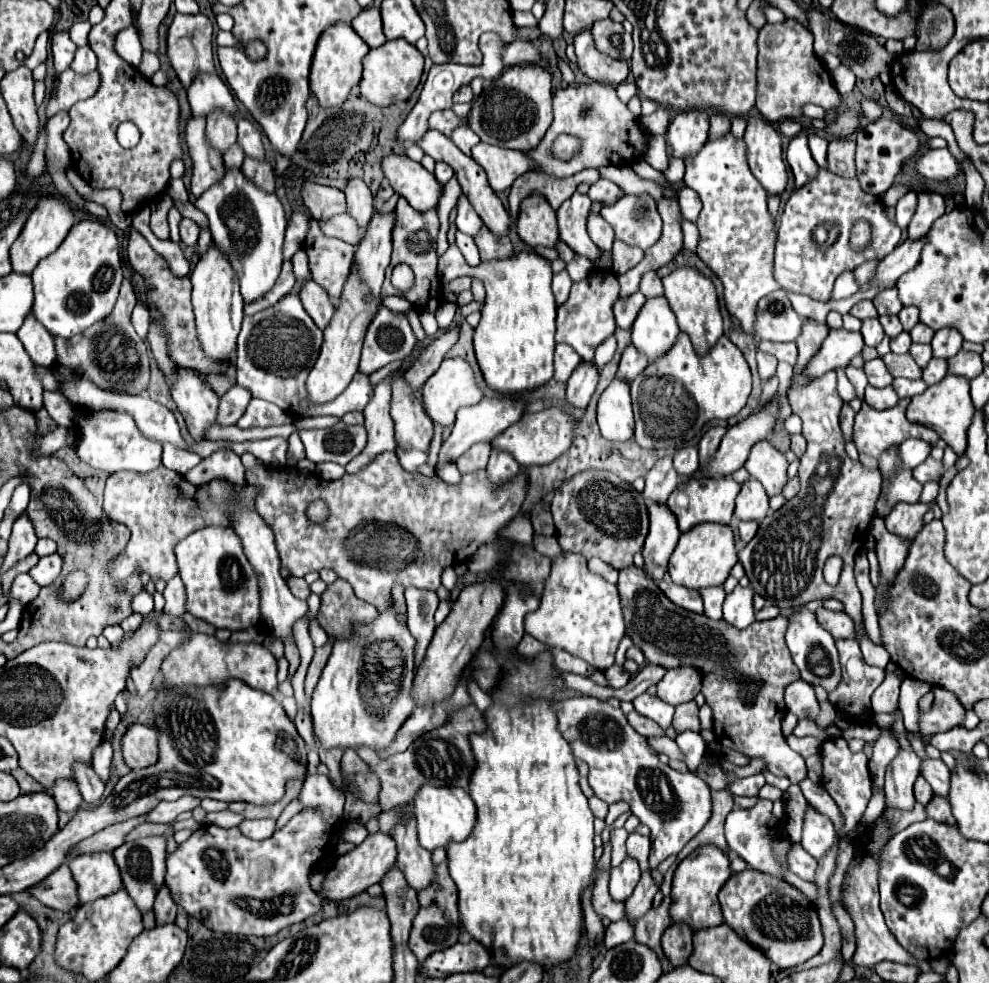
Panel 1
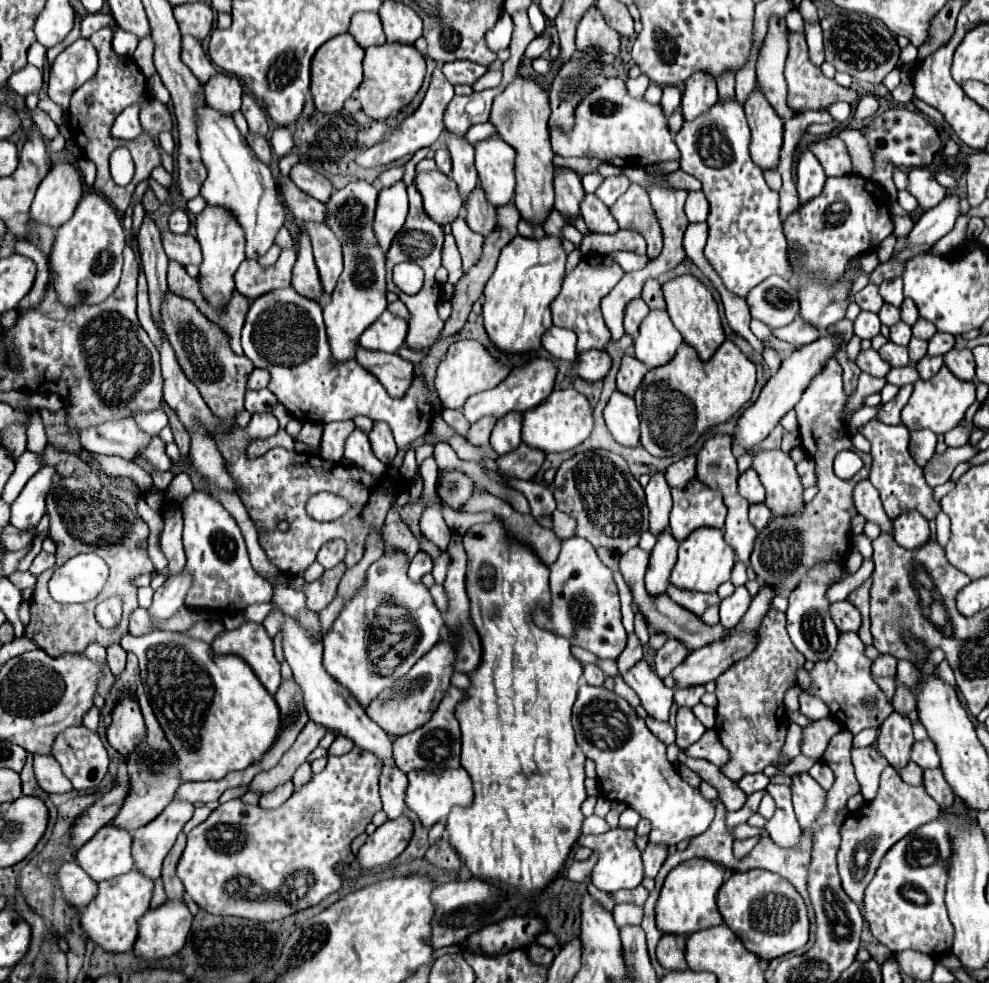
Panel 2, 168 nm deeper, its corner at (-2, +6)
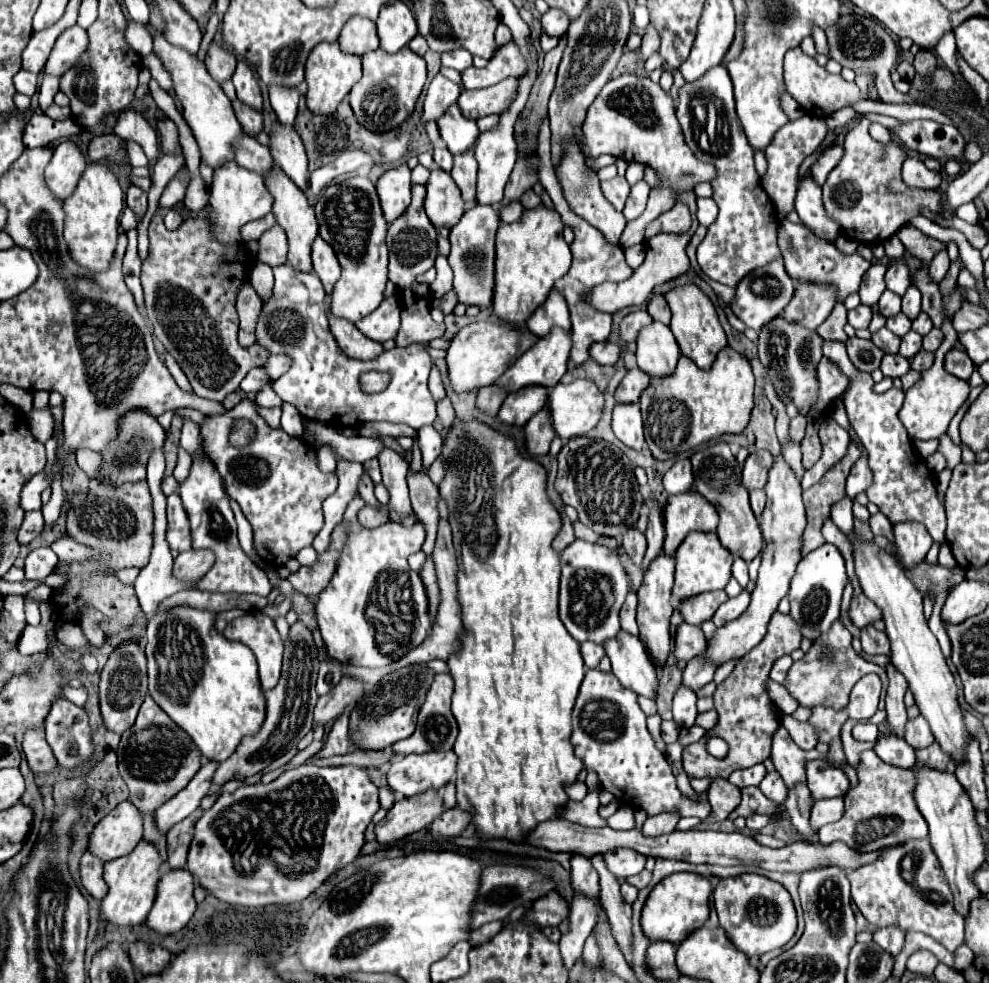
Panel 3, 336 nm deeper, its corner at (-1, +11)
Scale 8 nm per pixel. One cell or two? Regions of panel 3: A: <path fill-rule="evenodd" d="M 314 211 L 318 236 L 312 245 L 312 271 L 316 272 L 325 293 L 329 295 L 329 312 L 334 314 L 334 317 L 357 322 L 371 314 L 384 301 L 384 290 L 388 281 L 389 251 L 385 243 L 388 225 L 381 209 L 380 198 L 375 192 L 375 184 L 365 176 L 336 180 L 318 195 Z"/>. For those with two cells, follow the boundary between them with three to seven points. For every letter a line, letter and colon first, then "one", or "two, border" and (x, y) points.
A: two, border (318, 235), (330, 246), (336, 255), (340, 270), (339, 276), (329, 295)

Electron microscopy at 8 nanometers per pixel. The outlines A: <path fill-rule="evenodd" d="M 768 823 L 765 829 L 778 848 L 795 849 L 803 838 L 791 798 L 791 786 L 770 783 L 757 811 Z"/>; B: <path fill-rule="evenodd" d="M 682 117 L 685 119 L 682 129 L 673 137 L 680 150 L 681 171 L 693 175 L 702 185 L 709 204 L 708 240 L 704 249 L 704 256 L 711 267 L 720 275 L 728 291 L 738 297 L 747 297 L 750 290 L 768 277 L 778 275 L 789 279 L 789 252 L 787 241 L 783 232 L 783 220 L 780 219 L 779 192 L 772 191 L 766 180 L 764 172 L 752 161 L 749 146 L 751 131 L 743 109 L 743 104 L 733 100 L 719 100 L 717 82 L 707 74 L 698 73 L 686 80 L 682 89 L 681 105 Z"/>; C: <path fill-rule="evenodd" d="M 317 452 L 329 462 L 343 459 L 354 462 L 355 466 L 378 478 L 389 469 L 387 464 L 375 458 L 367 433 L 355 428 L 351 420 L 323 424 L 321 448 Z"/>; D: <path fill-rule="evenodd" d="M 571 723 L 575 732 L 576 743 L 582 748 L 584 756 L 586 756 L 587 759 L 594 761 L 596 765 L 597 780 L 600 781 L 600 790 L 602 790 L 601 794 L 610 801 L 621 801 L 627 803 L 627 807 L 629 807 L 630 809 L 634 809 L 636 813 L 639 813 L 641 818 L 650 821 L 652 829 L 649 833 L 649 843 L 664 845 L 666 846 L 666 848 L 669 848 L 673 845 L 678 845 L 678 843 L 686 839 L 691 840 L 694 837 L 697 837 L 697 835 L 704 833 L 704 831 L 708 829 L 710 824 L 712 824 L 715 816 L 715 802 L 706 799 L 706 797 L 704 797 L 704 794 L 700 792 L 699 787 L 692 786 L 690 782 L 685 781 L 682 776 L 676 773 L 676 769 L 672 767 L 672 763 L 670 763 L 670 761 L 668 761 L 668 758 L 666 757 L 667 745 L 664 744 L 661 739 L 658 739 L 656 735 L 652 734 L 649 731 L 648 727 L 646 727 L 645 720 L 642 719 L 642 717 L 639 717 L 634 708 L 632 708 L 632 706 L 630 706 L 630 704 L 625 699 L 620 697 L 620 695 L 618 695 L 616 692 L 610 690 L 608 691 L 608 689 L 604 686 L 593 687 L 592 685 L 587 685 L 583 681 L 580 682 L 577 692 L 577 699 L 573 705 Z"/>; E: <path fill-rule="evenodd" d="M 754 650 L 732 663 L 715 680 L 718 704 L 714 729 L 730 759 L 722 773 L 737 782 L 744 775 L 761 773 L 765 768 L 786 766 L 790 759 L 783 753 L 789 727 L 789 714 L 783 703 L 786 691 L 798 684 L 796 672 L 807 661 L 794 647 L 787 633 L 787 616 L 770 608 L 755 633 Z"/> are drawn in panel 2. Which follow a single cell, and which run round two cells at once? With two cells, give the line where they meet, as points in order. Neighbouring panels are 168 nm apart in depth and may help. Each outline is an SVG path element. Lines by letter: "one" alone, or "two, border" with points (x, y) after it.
A: two, border (765, 792), (774, 801), (774, 811), (768, 820)
B: two, border (719, 100), (696, 118), (685, 120)
C: two, border (355, 428), (345, 438), (343, 443), (342, 456), (344, 458)
D: one
E: one

